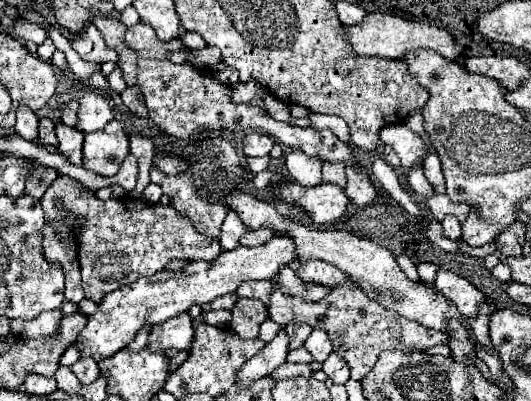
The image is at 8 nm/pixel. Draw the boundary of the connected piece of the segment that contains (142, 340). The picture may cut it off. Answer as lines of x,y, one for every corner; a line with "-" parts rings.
141,328
139,334
133,338
133,342
127,346
129,352
139,352
141,348
145,348
145,344
147,344
147,336
149,336
149,328

